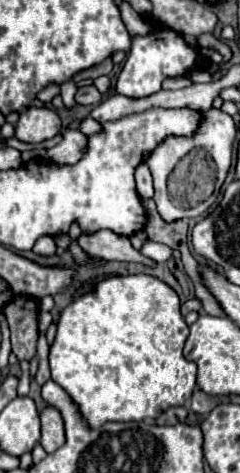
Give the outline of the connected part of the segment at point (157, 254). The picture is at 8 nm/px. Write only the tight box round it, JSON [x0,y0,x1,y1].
[140,242,172,262]

